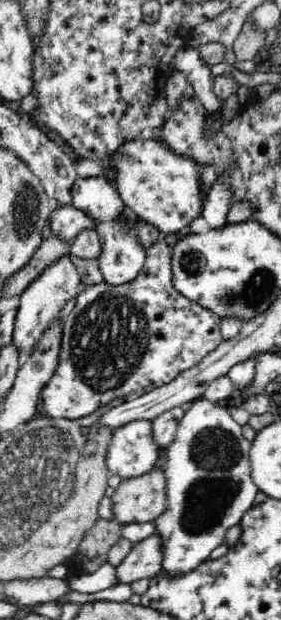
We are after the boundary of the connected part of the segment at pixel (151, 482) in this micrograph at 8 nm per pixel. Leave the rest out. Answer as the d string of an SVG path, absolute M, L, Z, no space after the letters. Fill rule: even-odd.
M155 468L140 477L124 479L111 498L113 514L122 526L153 523L169 506L164 471Z

